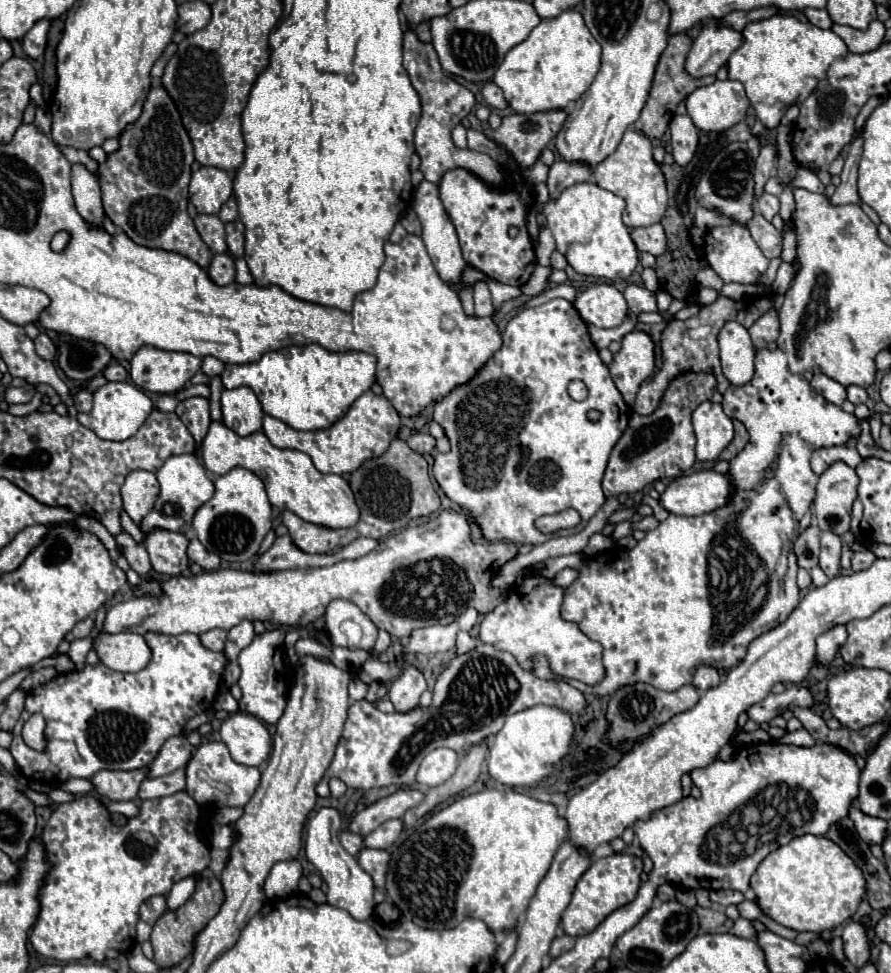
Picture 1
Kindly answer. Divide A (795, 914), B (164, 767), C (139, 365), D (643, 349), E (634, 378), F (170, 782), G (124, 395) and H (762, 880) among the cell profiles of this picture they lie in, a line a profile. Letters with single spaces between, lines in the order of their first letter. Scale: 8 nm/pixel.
A H
B
C
D E
F
G

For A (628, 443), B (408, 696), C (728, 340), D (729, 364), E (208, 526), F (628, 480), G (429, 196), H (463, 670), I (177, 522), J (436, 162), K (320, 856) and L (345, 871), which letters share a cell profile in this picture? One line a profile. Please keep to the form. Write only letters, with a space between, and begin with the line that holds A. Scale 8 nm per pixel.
A F
B
C D
E
G
H
I
J
K L

